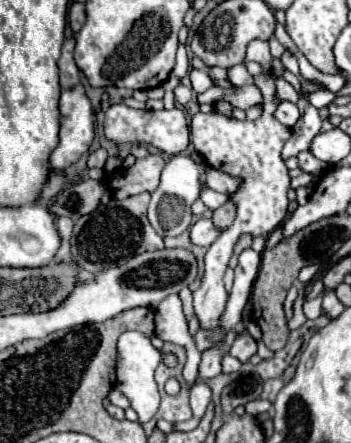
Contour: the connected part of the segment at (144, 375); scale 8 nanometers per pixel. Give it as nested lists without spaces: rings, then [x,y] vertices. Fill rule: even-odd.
[[[135,330],[121,334],[119,346],[117,346],[117,384],[115,388],[121,390],[129,398],[131,408],[139,414],[139,422],[151,420],[159,408],[159,390],[157,390],[157,382],[153,380],[153,374],[159,362],[161,362],[161,354],[159,350],[151,346],[151,340],[145,334],[135,332]]]

